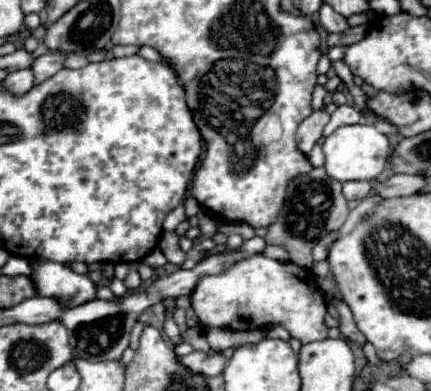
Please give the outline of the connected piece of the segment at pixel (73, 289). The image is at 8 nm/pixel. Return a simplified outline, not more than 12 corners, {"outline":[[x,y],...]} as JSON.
{"outline":[[38,260],[38,294],[64,308],[96,300],[96,284],[66,264]]}

